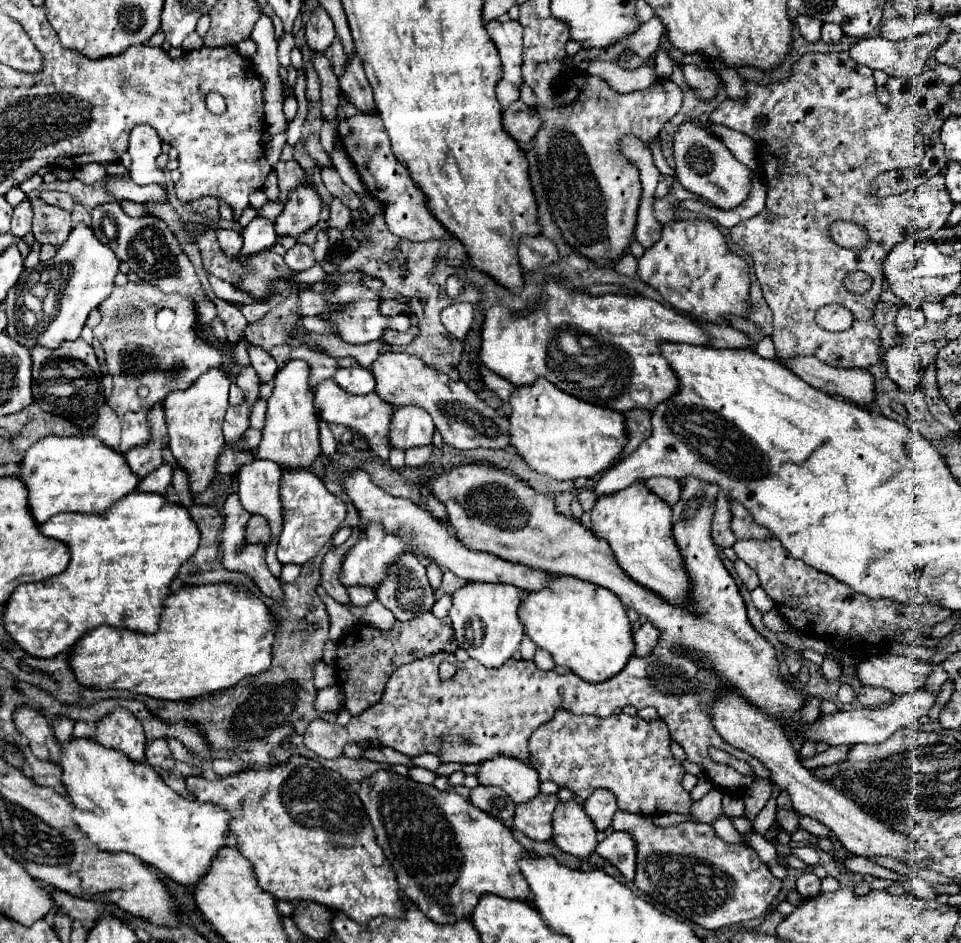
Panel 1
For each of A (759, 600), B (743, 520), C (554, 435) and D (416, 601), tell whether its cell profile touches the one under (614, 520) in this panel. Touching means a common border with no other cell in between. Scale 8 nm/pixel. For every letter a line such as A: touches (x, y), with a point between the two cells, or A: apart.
A: apart
B: apart
C: apart
D: apart

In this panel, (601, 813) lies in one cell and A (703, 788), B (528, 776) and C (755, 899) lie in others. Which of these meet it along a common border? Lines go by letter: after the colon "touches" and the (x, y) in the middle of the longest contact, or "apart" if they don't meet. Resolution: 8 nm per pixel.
A: apart
B: apart
C: touches (613, 817)

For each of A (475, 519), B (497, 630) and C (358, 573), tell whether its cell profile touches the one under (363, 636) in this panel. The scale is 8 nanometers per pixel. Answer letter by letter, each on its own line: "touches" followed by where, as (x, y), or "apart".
A: touches (396, 669)
B: touches (453, 631)
C: apart

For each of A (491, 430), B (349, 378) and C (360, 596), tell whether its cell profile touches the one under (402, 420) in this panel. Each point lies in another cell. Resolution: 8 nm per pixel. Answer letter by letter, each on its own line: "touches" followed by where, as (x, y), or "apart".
A: touches (423, 409)
B: apart
C: apart

